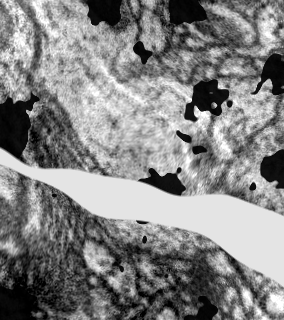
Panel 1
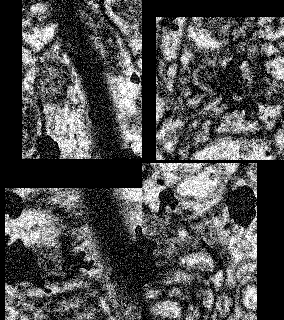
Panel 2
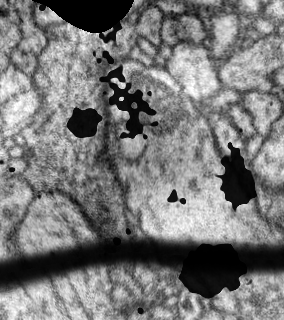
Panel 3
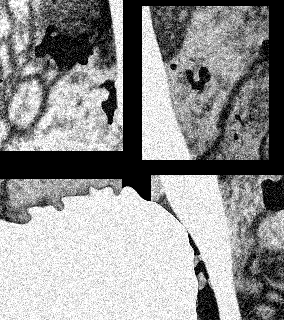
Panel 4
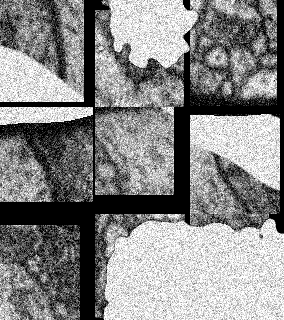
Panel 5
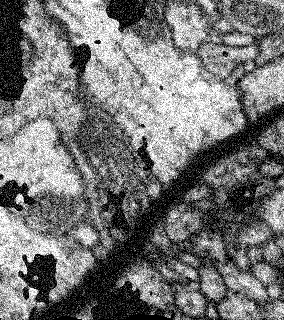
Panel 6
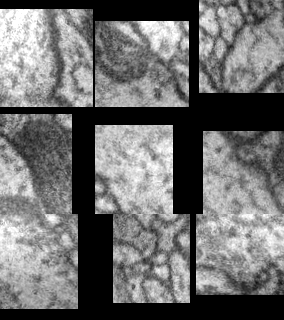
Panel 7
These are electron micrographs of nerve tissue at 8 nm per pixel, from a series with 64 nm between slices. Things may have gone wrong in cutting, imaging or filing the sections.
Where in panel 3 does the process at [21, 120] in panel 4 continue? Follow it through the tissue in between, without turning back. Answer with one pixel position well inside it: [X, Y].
[189, 65]

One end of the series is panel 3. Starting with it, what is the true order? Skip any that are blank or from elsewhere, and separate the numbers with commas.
3, 7, 5, 6, 1, 2, 4

